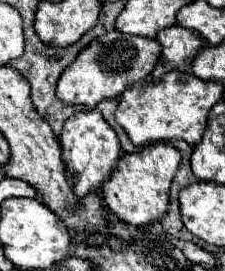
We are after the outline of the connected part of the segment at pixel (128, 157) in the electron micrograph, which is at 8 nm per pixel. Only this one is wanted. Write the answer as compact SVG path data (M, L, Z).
M154 144L134 154L122 154L110 180L104 182L104 202L122 222L134 228L144 228L160 222L170 206L170 184L180 166L180 152L170 144Z

